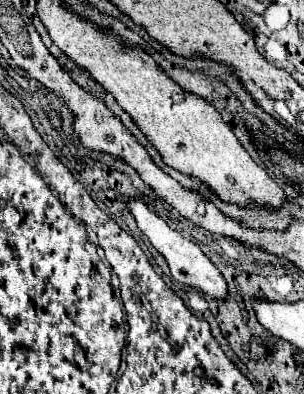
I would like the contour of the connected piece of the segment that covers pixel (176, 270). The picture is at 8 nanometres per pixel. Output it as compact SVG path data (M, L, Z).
M126 200L128 204L128 210L130 214L136 218L136 224L138 228L148 236L148 240L152 242L152 246L166 258L168 262L168 268L170 268L170 274L182 282L184 286L190 286L190 288L196 288L196 290L202 290L204 294L212 296L212 298L224 298L228 292L226 292L226 282L220 274L220 270L206 258L206 254L200 250L198 244L194 244L192 240L180 236L176 230L172 230L162 218L158 218L154 212L150 212L142 202L138 200Z

